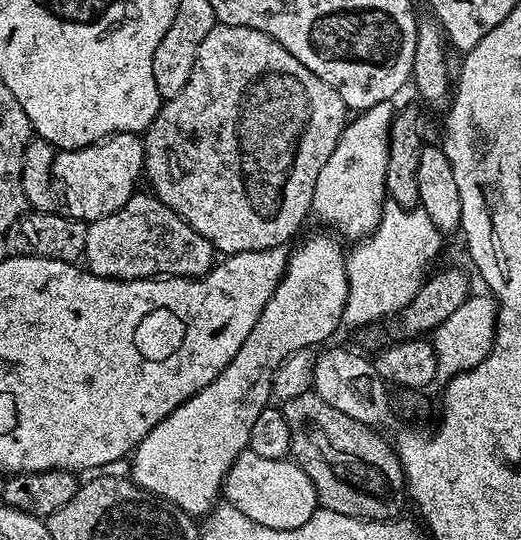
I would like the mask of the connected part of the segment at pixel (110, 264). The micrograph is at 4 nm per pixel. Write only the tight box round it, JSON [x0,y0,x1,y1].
[82,193,218,279]

